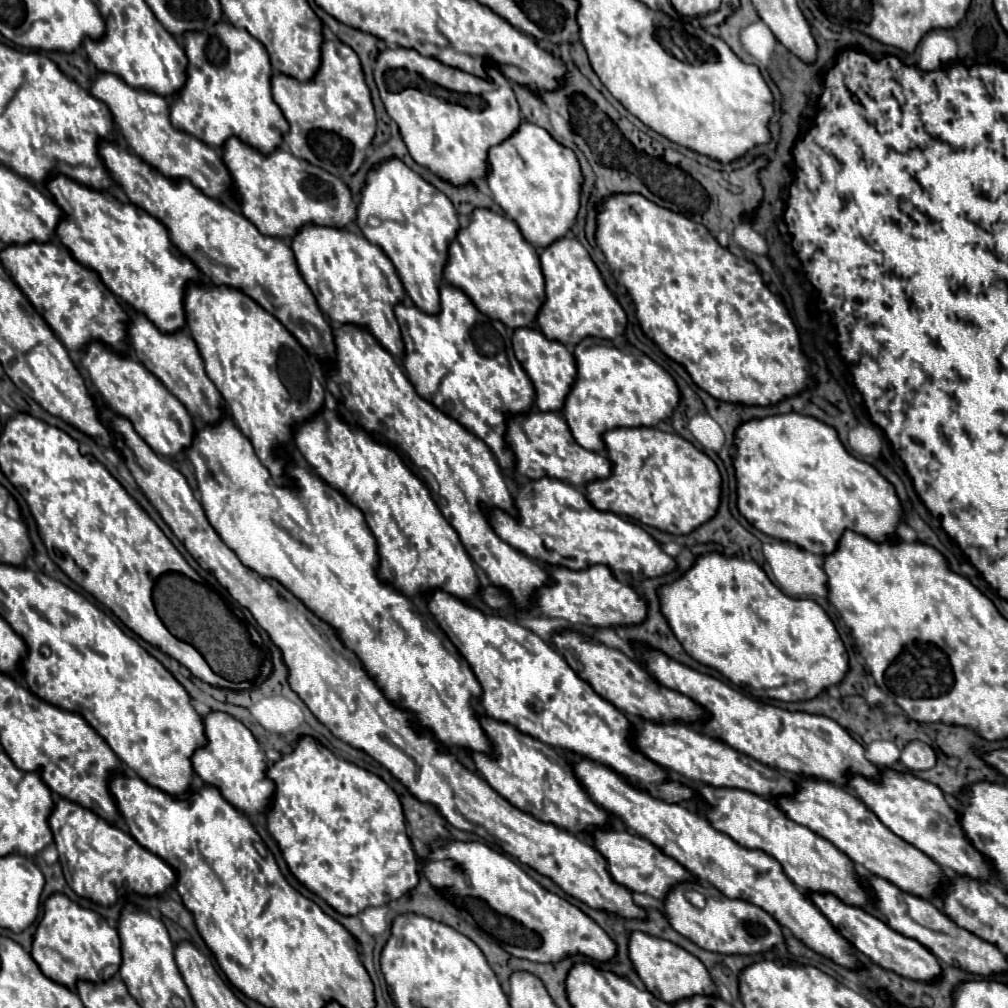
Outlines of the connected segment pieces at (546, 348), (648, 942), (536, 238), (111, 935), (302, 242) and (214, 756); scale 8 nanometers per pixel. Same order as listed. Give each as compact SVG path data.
M519 328L513 334L513 352L527 376L531 378L535 386L535 404L541 412L561 412L565 406L565 398L569 390L575 384L577 378L577 364L575 356L557 340L545 338L541 332L531 330L531 328Z
M633 932L629 940L629 956L635 964L639 978L645 982L647 990L655 998L663 1000L665 1004L673 1004L691 996L715 996L717 994L717 986L713 978L709 976L707 968L703 966L703 962L695 958L693 954L689 954L687 950L679 948L677 944L671 944L661 938L653 938L643 932Z
M521 122L513 136L489 150L489 164L493 172L487 176L487 184L493 198L519 226L529 244L545 248L571 232L581 208L583 184L581 166L573 150L557 144L545 128Z
M53 894L45 902L45 914L33 936L31 956L47 978L75 990L79 980L97 984L117 974L121 966L121 942L117 930L113 930L105 918L81 908L63 894Z
M309 224L295 234L291 240L299 272L313 296L317 298L319 308L335 324L353 324L369 332L389 354L403 358L405 346L401 342L401 332L393 308L405 300L403 282L383 254L383 250L371 244L361 234L351 230L337 230L329 226Z
M211 712L207 718L203 718L203 722L207 746L199 748L193 754L193 768L199 778L205 784L215 786L229 804L233 804L247 816L267 812L273 800L275 784L271 778L267 778L267 756L259 748L253 734L239 720L223 712Z

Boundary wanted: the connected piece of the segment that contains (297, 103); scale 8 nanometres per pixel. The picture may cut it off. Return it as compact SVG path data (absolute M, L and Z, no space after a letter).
M323 42L323 62L319 72L309 82L297 82L285 74L271 80L273 100L283 110L291 130L285 134L285 144L291 154L329 170L341 180L349 180L365 162L367 148L375 138L377 120L371 102L371 92L365 84L361 62L343 42Z

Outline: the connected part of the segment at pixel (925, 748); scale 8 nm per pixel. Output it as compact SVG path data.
M909 742L901 752L901 762L909 770L929 770L935 766L935 752L925 742Z

